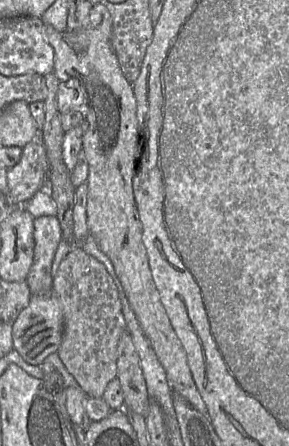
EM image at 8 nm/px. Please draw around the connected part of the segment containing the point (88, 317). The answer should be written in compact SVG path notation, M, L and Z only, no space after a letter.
M72 246L61 261L52 290L63 315L59 358L88 397L101 398L107 384L117 376L117 346L126 331L118 291L104 265L79 246Z

